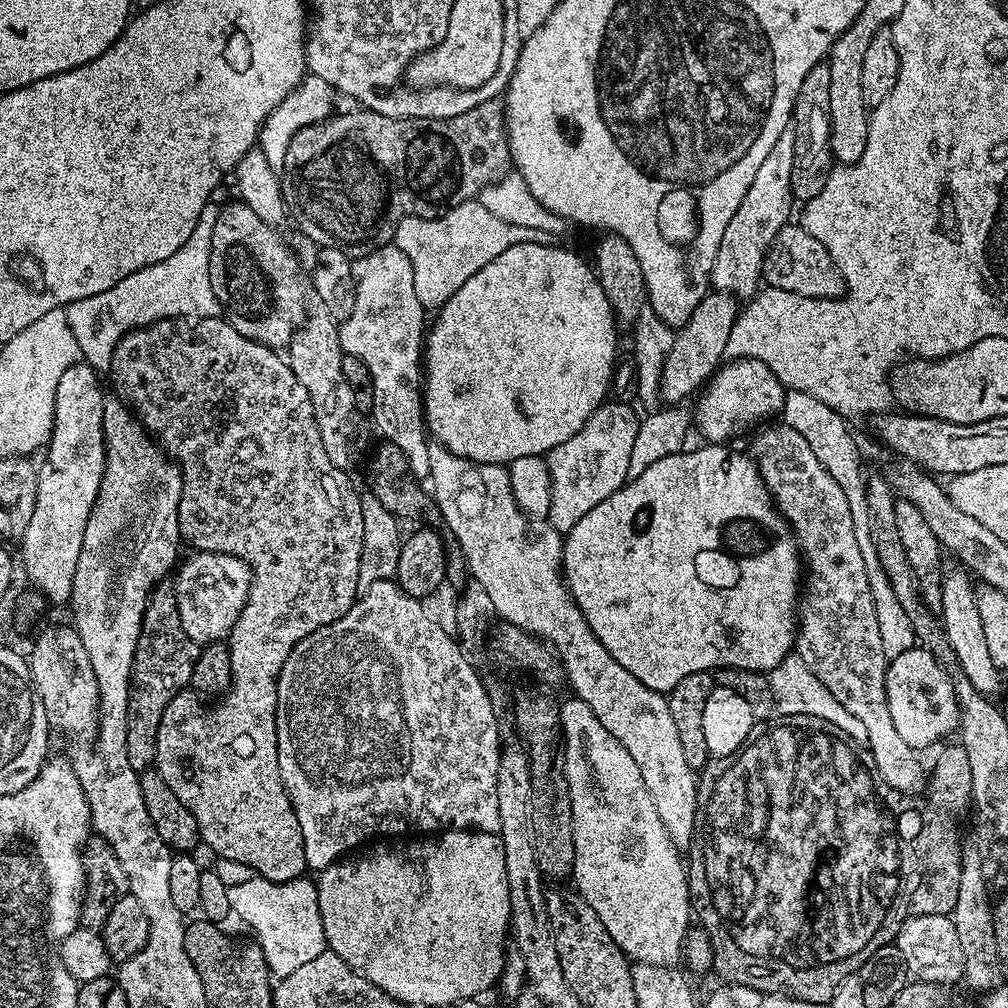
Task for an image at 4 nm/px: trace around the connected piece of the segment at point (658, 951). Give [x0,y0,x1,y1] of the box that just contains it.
[560,698,690,965]

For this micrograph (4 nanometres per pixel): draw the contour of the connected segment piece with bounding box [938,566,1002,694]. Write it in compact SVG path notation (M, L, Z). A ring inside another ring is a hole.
M963 567L945 571L942 582L942 610L938 619L943 627L946 638L954 650L956 660L960 669L970 678L970 686L974 690L985 694L993 694L1000 688L1001 669L994 666L994 658L990 658L990 650L986 647L986 634L982 626L982 614L980 613L980 602L974 580Z

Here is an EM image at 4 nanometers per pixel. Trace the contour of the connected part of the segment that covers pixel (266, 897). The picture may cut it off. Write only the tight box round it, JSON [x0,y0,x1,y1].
[228,875,328,977]

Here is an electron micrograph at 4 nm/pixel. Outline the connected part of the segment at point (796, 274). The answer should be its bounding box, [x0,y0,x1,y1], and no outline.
[764,222,846,300]

